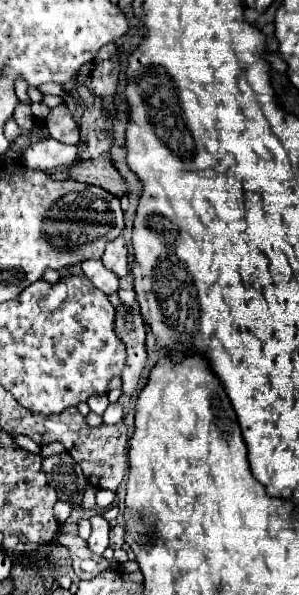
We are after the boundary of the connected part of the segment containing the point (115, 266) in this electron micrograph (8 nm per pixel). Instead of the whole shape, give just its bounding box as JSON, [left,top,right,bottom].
[101,237,129,277]

